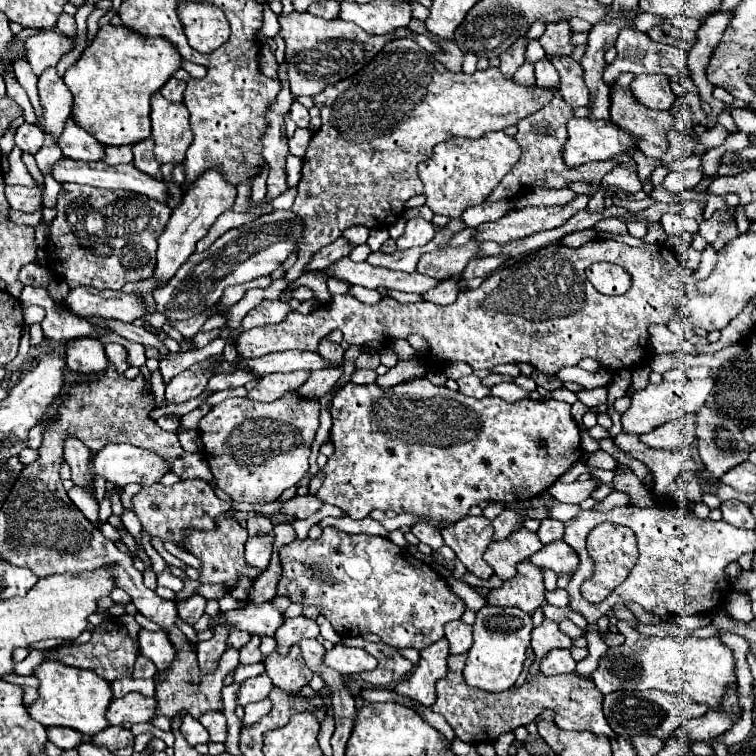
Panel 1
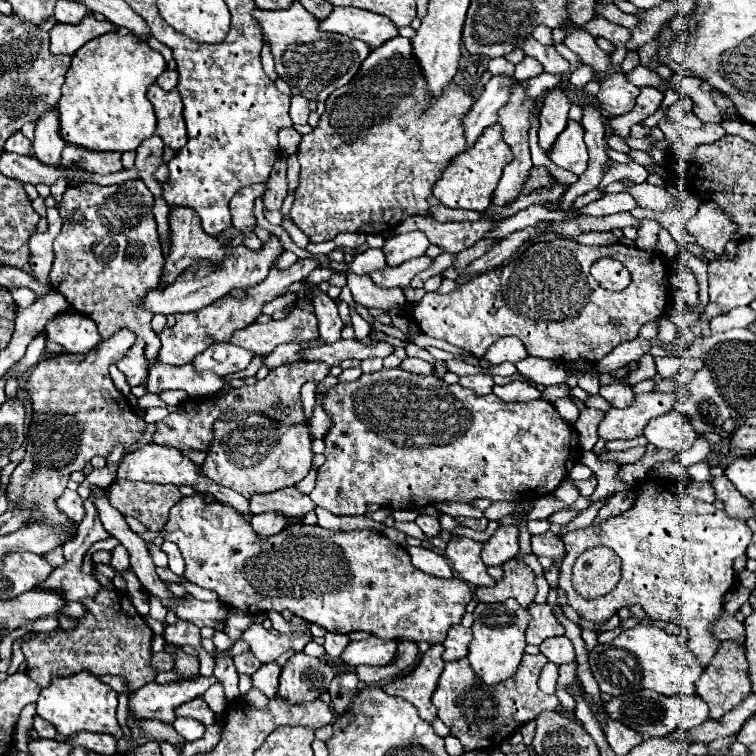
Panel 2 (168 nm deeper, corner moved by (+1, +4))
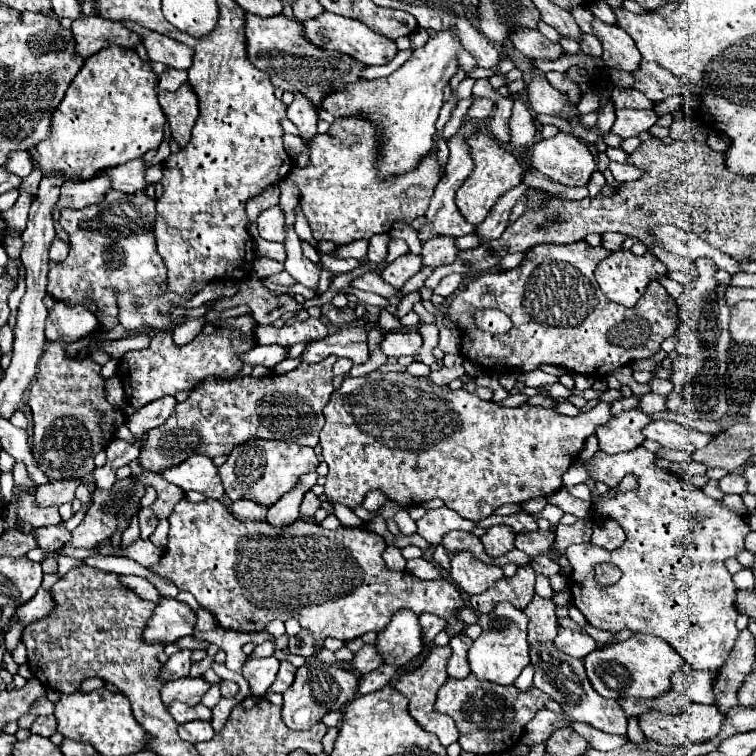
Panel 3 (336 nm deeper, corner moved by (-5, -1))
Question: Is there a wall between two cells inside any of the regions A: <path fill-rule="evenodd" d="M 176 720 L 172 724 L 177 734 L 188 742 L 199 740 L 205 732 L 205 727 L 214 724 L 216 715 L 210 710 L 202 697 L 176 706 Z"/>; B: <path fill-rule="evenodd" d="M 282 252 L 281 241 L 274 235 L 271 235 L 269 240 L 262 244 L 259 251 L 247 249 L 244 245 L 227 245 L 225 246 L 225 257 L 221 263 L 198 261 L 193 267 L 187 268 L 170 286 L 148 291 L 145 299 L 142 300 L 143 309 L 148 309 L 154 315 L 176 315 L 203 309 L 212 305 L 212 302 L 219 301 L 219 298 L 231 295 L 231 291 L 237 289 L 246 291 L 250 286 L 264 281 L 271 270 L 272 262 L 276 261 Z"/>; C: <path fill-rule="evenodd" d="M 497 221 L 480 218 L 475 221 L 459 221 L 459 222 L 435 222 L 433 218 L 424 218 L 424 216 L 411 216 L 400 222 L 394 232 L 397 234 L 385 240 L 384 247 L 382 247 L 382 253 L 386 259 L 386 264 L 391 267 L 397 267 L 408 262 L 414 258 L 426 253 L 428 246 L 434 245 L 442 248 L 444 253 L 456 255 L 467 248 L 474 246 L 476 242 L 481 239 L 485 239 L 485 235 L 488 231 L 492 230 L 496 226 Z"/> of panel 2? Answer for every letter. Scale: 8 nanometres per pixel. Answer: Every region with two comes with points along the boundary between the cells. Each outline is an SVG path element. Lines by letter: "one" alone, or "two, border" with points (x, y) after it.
A: two, border (176, 717), (188, 716), (195, 718), (204, 727)
B: one
C: two, border (397, 235), (417, 229), (427, 238), (430, 244)

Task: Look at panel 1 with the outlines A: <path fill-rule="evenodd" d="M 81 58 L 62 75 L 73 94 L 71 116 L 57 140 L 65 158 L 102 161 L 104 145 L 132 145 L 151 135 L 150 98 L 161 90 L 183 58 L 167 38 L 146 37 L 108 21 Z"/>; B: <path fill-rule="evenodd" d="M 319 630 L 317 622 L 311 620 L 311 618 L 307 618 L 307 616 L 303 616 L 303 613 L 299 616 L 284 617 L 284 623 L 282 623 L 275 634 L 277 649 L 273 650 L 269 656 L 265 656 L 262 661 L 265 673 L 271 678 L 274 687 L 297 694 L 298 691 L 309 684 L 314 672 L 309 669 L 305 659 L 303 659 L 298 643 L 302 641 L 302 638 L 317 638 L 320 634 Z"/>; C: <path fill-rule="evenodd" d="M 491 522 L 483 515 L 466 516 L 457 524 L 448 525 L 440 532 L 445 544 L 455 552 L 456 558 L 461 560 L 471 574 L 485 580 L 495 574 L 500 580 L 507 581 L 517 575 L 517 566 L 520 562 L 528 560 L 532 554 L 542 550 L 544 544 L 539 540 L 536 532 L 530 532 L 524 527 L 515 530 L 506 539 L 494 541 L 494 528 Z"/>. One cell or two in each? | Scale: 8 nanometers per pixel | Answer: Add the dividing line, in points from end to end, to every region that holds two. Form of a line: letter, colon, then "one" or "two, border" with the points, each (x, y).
A: two, border (70, 116), (86, 129), (103, 145)
B: two, border (297, 645), (292, 644), (284, 654), (276, 650)
C: two, border (494, 541), (486, 548), (483, 555), (483, 558), (490, 565), (494, 573)

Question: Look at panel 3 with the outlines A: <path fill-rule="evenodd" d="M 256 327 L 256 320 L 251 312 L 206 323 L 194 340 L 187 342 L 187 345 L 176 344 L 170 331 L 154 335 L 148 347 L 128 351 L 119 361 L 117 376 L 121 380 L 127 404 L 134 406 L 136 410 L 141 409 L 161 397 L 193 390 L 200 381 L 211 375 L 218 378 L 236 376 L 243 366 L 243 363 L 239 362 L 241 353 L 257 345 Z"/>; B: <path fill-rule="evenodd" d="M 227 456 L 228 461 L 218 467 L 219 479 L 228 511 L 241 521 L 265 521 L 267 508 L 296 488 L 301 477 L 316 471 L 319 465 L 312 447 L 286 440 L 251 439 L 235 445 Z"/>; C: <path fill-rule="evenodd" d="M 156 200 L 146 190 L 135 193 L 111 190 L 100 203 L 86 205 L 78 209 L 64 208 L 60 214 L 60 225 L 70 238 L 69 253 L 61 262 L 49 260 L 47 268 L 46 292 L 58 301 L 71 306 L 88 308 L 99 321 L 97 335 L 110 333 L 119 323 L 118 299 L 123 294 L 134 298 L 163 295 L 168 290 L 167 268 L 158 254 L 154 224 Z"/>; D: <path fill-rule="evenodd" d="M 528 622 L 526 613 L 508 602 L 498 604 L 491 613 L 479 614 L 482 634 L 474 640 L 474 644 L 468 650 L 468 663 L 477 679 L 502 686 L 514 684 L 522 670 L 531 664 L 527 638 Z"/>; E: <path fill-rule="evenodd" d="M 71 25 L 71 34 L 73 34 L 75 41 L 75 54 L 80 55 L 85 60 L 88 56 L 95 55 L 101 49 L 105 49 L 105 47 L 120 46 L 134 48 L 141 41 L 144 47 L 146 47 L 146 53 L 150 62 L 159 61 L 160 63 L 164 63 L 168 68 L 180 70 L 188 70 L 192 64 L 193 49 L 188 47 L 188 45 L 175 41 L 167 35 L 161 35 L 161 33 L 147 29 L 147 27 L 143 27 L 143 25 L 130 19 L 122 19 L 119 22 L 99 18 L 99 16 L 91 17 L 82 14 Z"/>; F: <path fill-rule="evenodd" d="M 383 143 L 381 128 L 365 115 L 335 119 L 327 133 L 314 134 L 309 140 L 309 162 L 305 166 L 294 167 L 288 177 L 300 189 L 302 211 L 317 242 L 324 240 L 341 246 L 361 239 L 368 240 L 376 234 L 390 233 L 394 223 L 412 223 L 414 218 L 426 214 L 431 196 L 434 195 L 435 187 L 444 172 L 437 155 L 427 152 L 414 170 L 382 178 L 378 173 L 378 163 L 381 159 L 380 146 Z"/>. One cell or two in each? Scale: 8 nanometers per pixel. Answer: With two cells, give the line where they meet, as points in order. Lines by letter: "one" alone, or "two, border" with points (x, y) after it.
A: one
B: two, border (228, 502), (247, 498), (267, 507)
C: one
D: one
E: two, border (118, 22), (135, 32), (141, 40)
F: one

